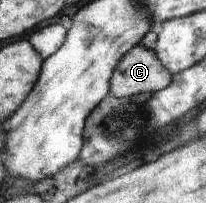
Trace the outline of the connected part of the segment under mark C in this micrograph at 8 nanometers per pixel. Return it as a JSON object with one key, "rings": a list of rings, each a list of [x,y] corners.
{"rings":[[[142,44],[134,46],[113,71],[110,93],[117,98],[157,93],[170,85],[173,75],[154,51]]]}

